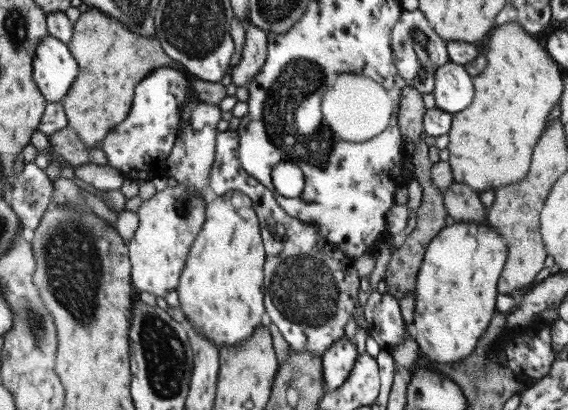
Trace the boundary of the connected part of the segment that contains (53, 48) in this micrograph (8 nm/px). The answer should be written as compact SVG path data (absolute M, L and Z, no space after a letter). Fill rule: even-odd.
M48 34L32 62L32 78L45 100L62 102L78 75L79 65L68 45Z

